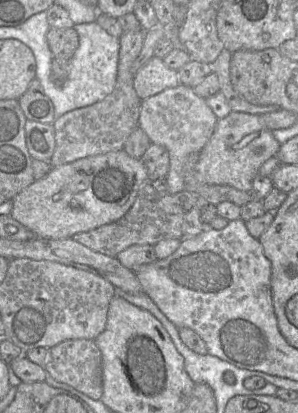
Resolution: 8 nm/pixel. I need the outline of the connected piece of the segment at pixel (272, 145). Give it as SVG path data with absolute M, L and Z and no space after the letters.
M231 111L226 117L218 119L200 151L197 171L206 184L228 185L240 191L251 192L252 180L258 174L258 169L269 158L276 156L280 145L271 130L260 123L259 114Z

